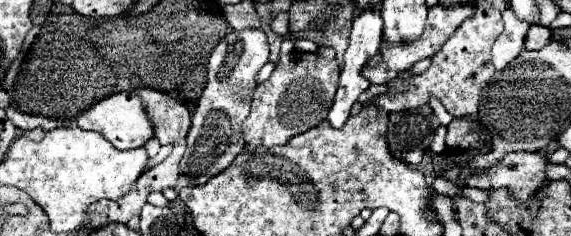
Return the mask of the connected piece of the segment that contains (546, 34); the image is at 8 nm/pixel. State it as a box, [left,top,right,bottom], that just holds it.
[525,26,551,50]

